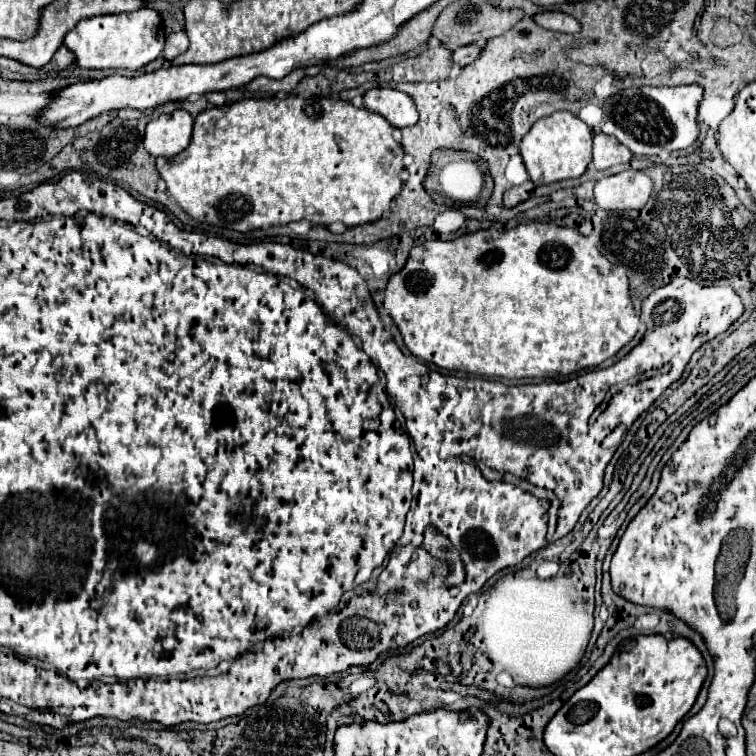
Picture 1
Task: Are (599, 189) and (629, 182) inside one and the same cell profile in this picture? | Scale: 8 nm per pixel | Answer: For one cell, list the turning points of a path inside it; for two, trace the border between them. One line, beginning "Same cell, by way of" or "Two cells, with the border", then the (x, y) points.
Same cell, by way of (614, 190)

